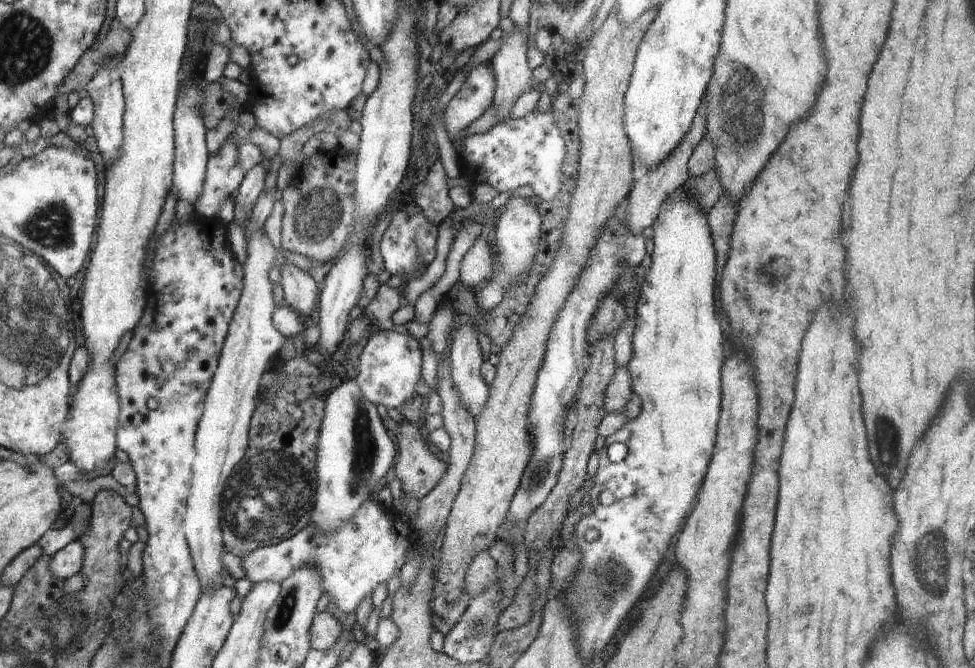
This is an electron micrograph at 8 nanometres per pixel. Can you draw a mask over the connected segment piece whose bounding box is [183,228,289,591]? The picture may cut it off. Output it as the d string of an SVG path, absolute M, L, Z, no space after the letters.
M264 228L250 238L244 234L244 238L247 258L243 265L243 289L220 352L218 368L206 392L204 412L195 434L196 456L192 462L186 516L183 516L184 534L203 591L223 586L224 565L221 558L225 546L220 530L220 494L226 478L248 450L249 424L256 410L260 388L263 387L263 377L284 342L289 339L272 324L275 302L272 298L272 282L268 279L270 269L278 265L278 255L282 254L272 245Z

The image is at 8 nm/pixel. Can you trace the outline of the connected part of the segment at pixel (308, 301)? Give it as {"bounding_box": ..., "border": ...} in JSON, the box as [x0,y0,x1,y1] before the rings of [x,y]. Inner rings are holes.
{"bounding_box":[279,261,318,316],"border":[[[287,261],[279,268],[282,285],[283,298],[292,310],[302,316],[310,316],[316,310],[318,300],[318,286],[310,273],[307,273]]]}

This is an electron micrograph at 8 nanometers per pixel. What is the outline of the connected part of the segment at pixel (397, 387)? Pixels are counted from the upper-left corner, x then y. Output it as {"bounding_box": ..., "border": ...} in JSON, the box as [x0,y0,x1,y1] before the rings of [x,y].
{"bounding_box":[354,329,422,411],"border":[[[383,329],[370,334],[360,353],[357,376],[354,378],[364,398],[374,406],[400,411],[406,400],[417,396],[416,386],[420,382],[422,368],[421,350],[419,341],[412,335]]]}

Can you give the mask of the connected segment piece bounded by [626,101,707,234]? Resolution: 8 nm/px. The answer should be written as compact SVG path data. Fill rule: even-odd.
M703 101L696 112L690 130L682 138L682 142L674 148L673 154L670 154L656 168L650 168L641 179L633 182L628 195L628 206L626 206L626 226L630 228L632 234L642 234L648 226L653 226L662 206L667 204L669 198L681 190L683 184L689 179L688 162L692 152L707 133L706 123L706 102Z

